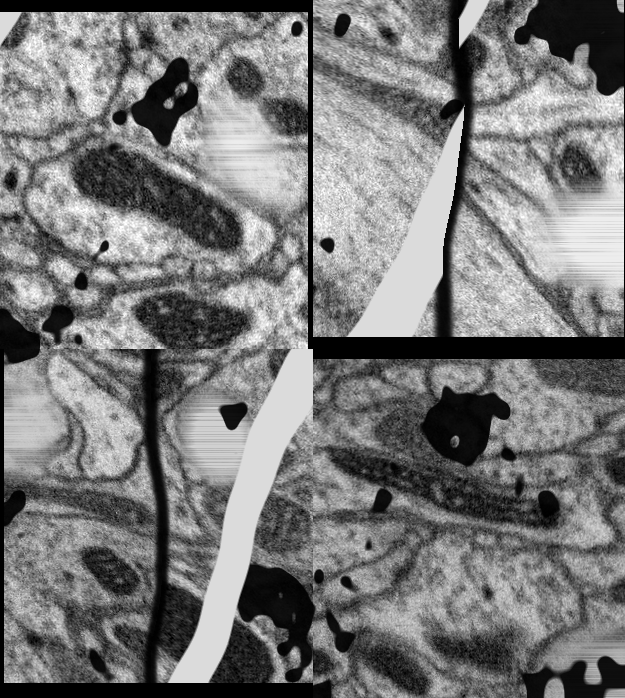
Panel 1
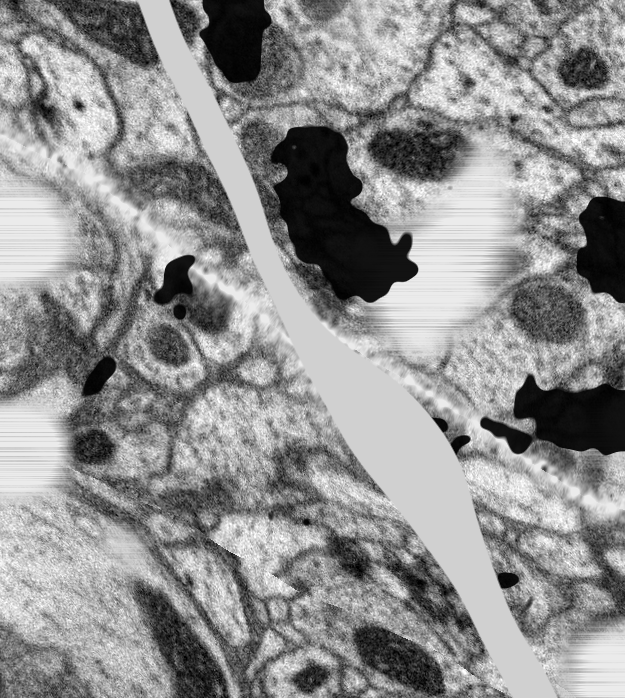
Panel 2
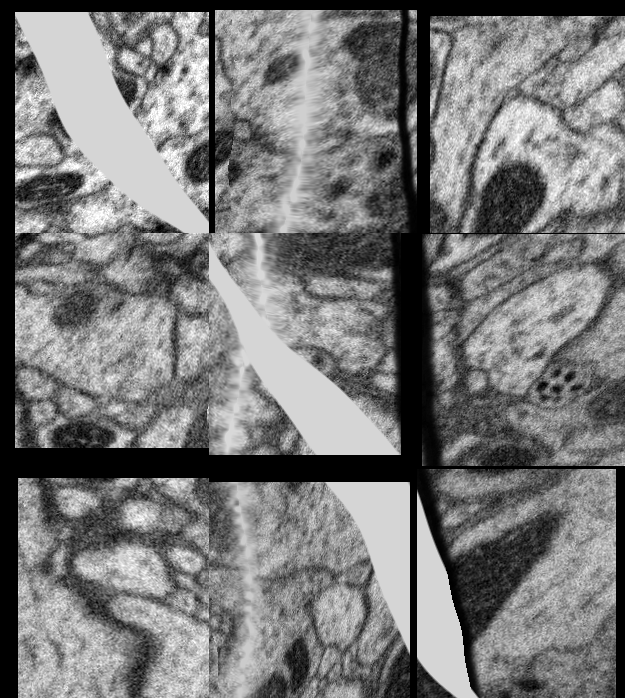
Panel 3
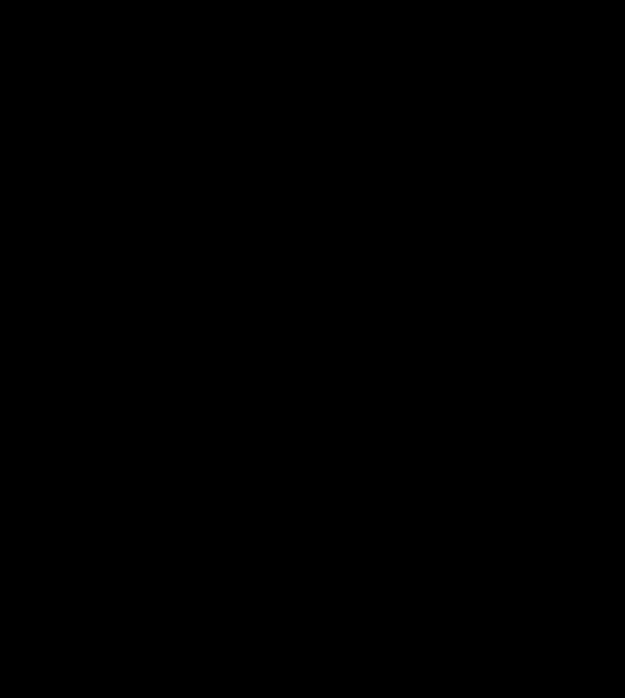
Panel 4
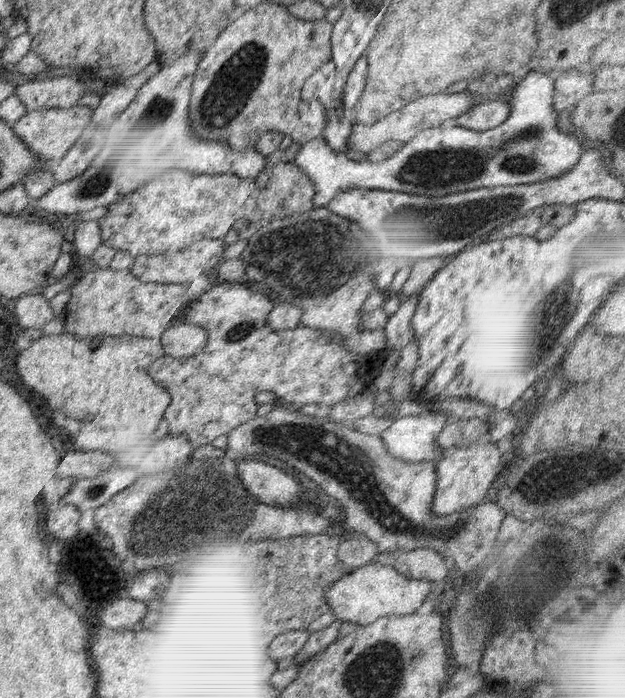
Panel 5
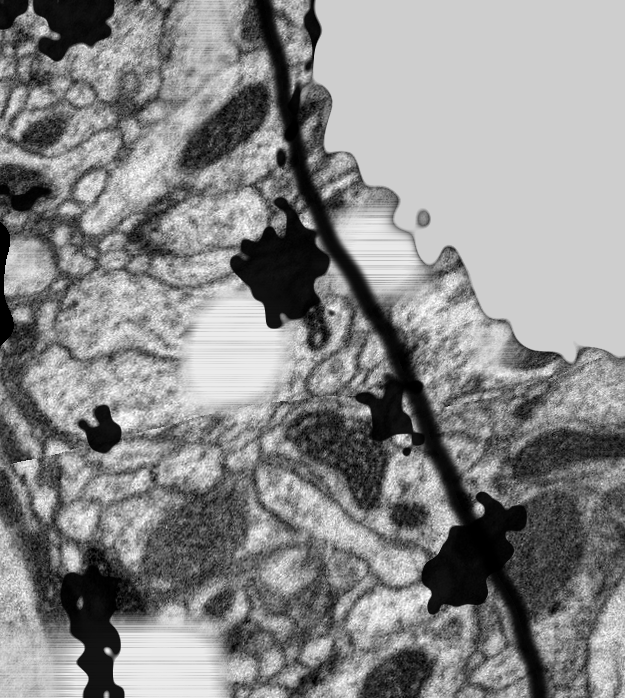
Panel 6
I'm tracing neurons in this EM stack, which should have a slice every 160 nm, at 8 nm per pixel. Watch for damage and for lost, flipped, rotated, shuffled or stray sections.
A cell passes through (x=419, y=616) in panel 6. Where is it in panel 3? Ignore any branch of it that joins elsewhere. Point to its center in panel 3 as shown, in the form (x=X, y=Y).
(x=337, y=616)

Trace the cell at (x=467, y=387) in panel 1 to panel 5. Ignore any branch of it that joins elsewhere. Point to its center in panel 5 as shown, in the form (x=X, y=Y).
(x=164, y=454)

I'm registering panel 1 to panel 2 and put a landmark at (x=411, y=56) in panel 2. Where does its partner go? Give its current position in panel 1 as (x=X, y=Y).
(x=101, y=84)

